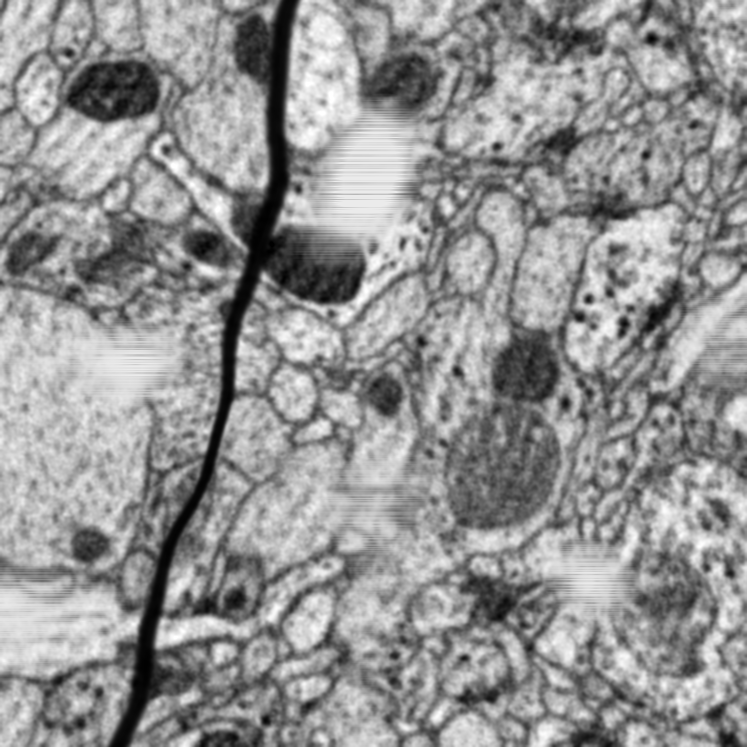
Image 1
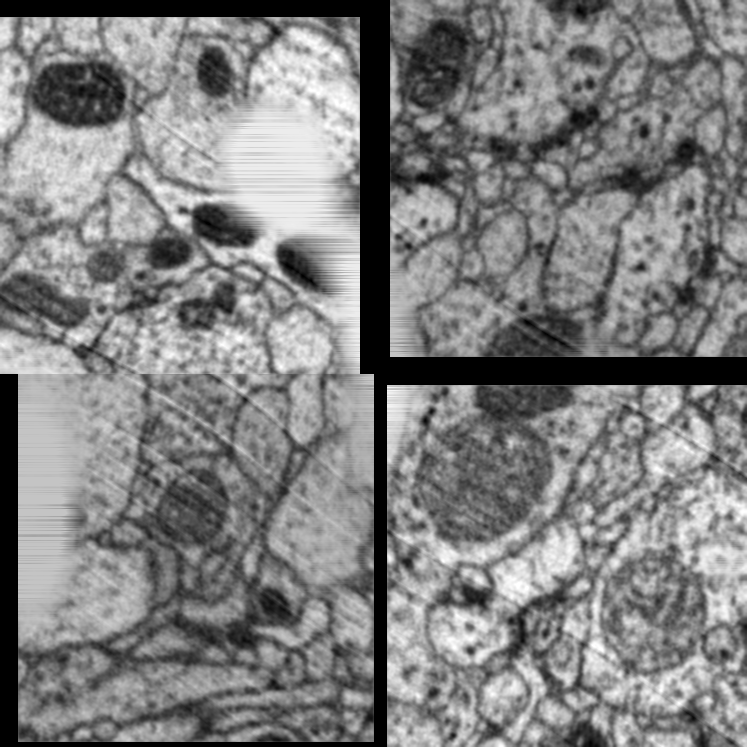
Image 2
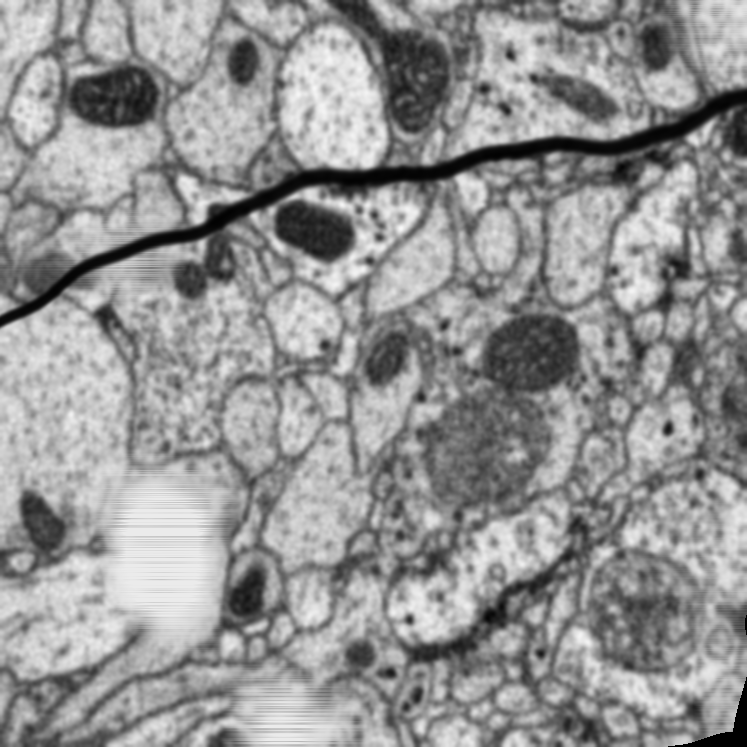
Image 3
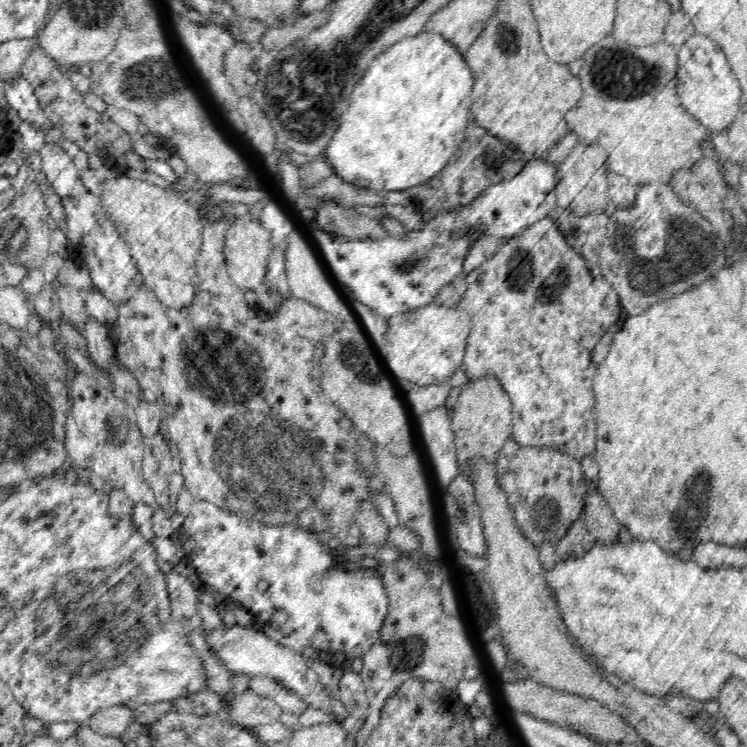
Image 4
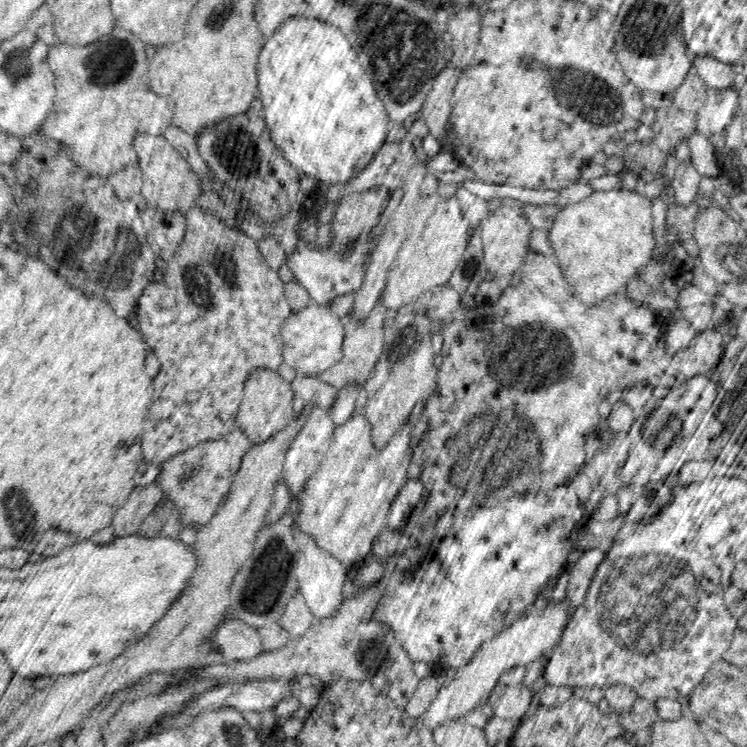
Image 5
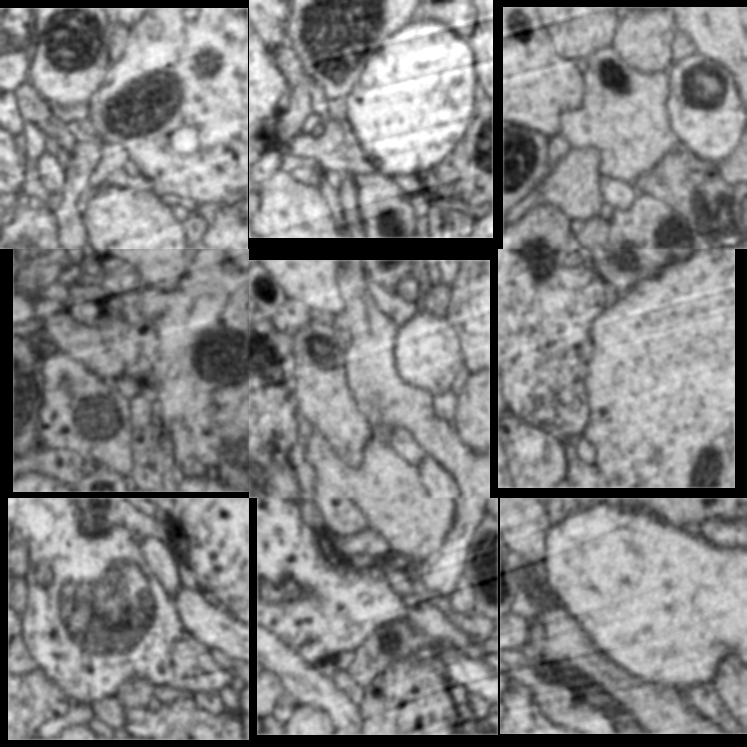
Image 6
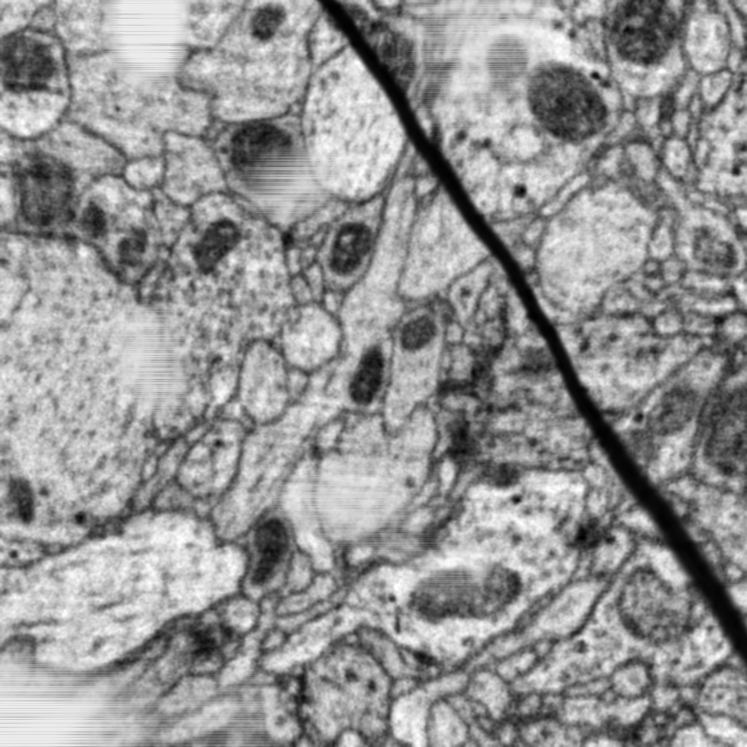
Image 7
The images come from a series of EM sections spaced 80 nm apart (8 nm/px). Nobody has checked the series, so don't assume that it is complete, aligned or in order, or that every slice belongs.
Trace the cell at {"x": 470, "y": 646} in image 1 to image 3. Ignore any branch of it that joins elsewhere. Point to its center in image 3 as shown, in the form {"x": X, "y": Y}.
{"x": 466, "y": 688}

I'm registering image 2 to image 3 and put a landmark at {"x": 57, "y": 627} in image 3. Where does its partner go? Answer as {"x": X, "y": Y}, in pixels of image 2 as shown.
{"x": 73, "y": 604}

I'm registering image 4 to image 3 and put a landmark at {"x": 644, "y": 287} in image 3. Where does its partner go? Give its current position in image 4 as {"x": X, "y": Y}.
{"x": 108, "y": 285}

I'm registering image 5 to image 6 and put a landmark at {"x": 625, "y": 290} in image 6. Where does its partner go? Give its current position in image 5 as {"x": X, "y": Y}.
{"x": 120, "y": 301}

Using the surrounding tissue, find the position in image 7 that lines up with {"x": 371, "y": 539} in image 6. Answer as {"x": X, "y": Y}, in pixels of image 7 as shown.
{"x": 389, "y": 534}

